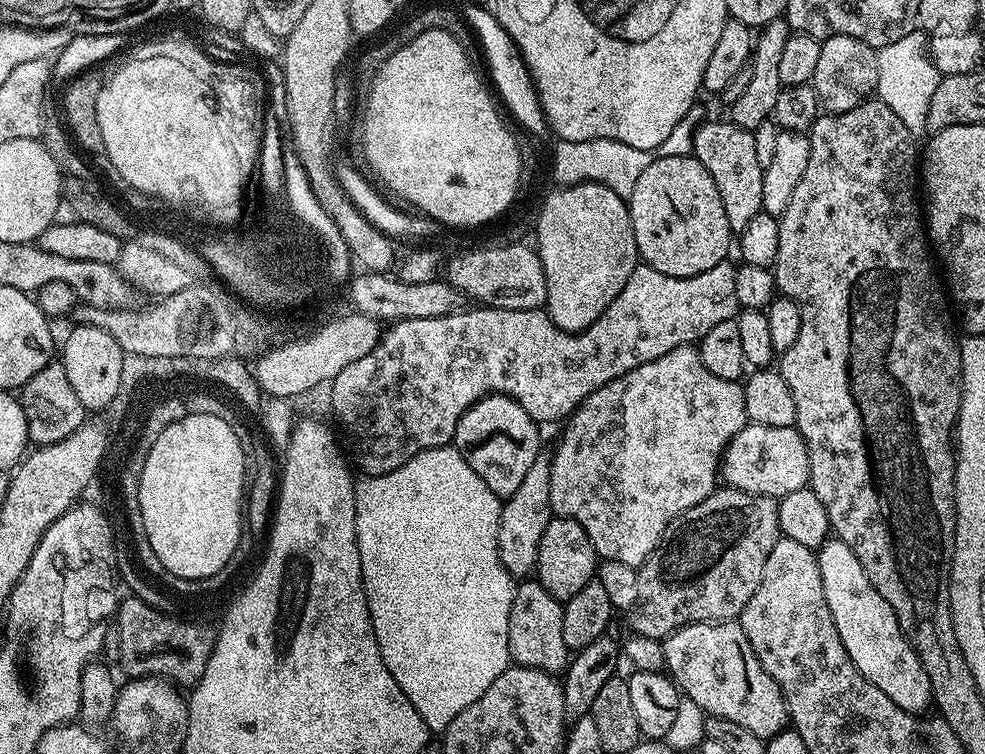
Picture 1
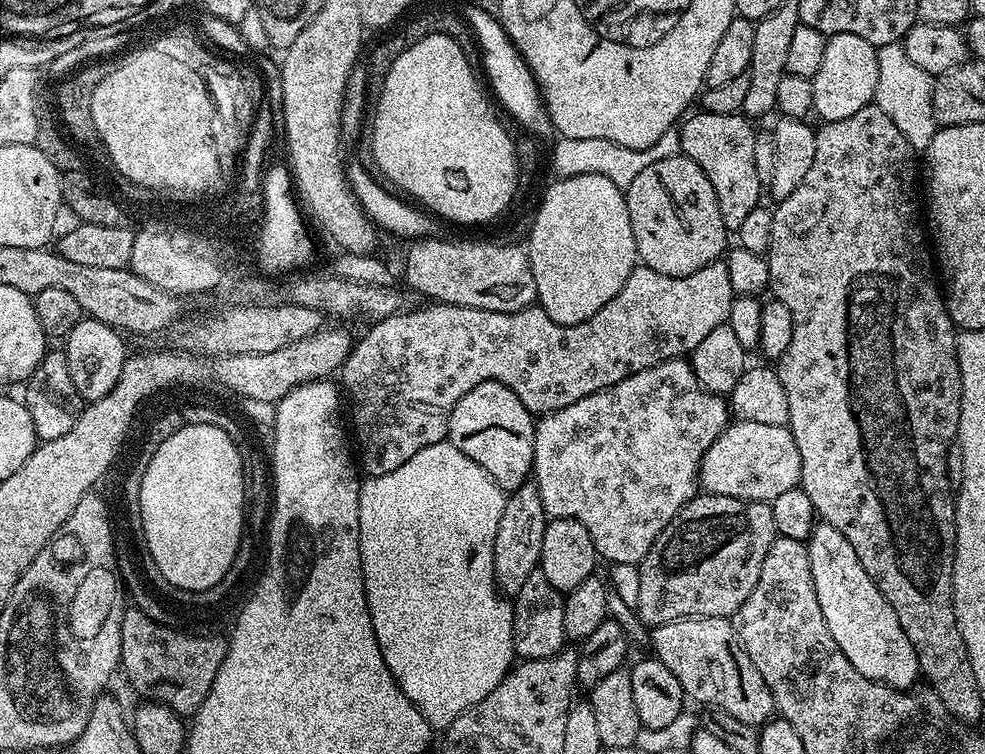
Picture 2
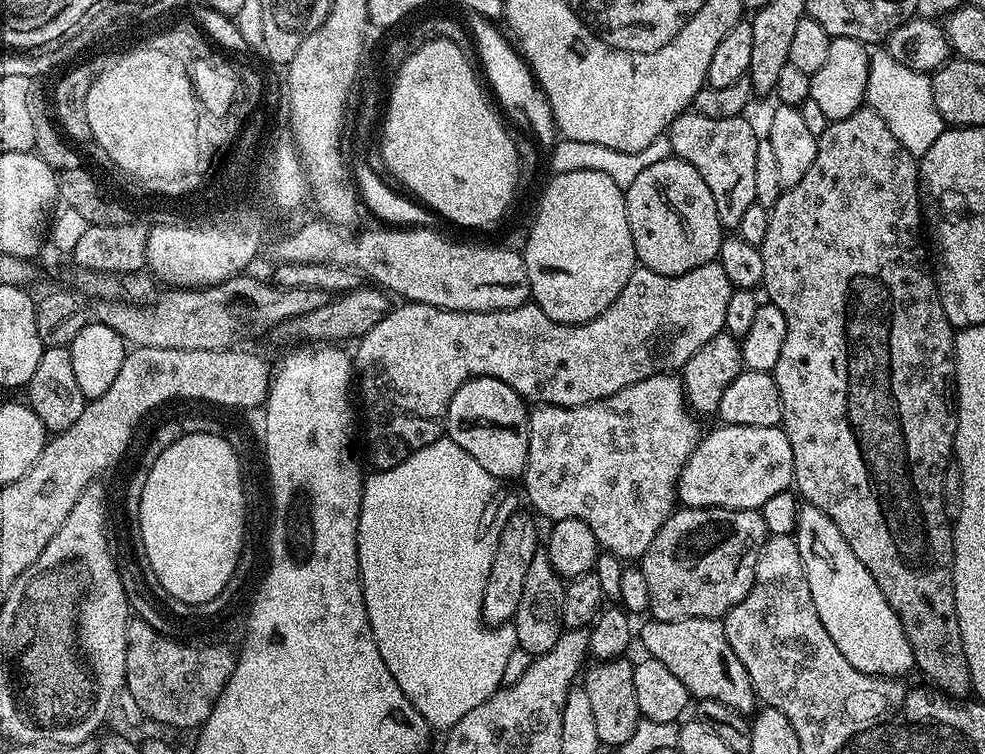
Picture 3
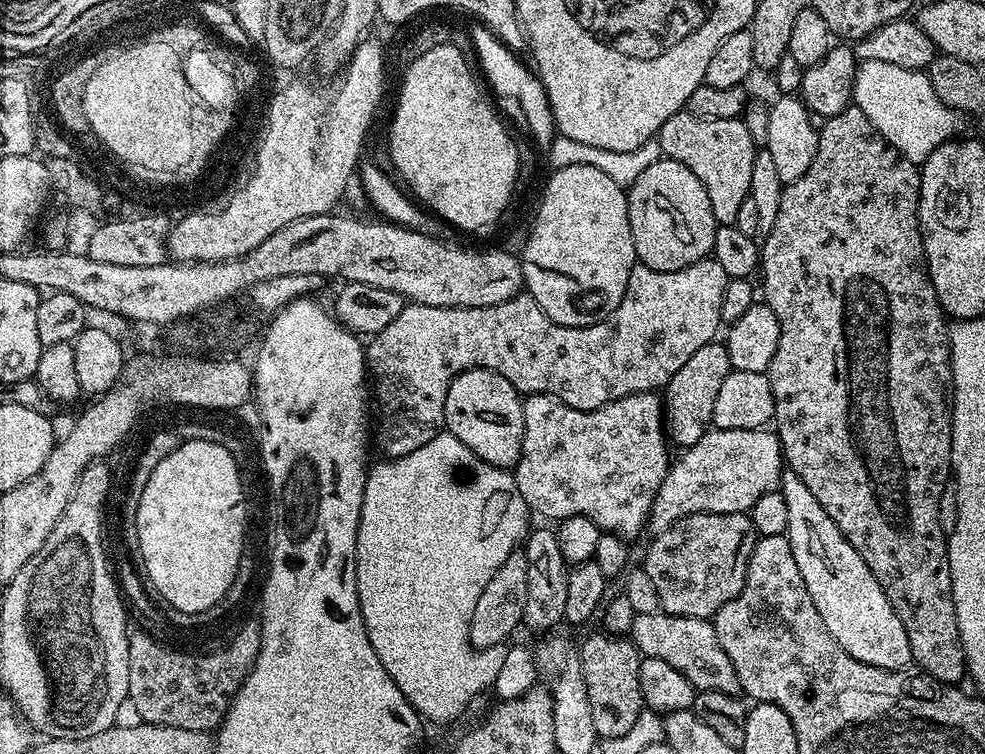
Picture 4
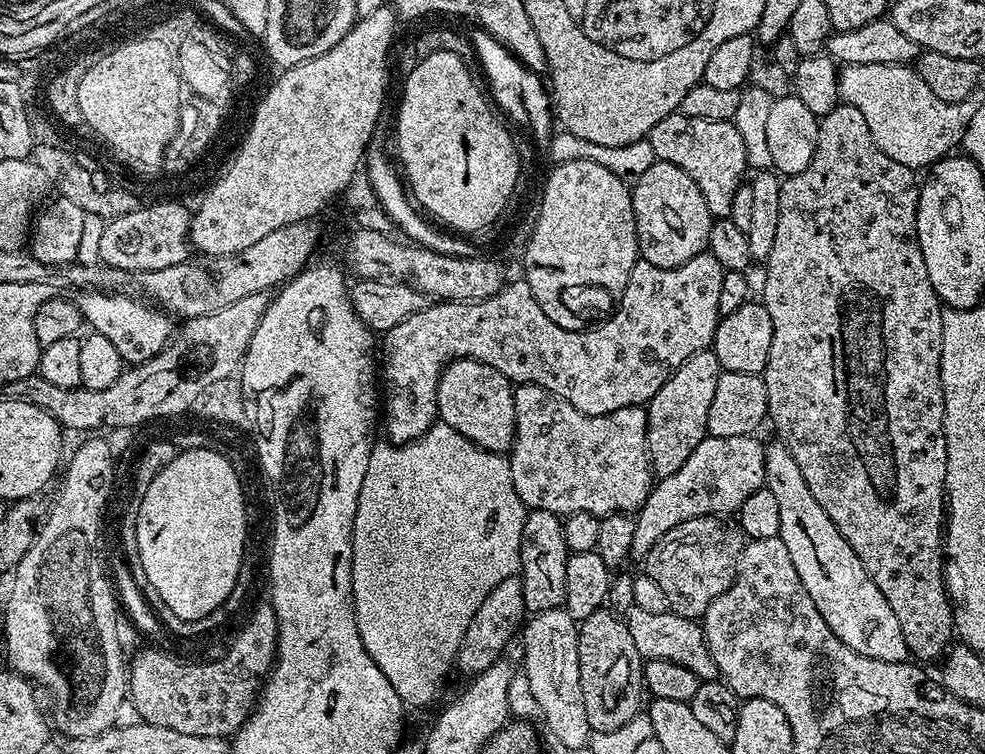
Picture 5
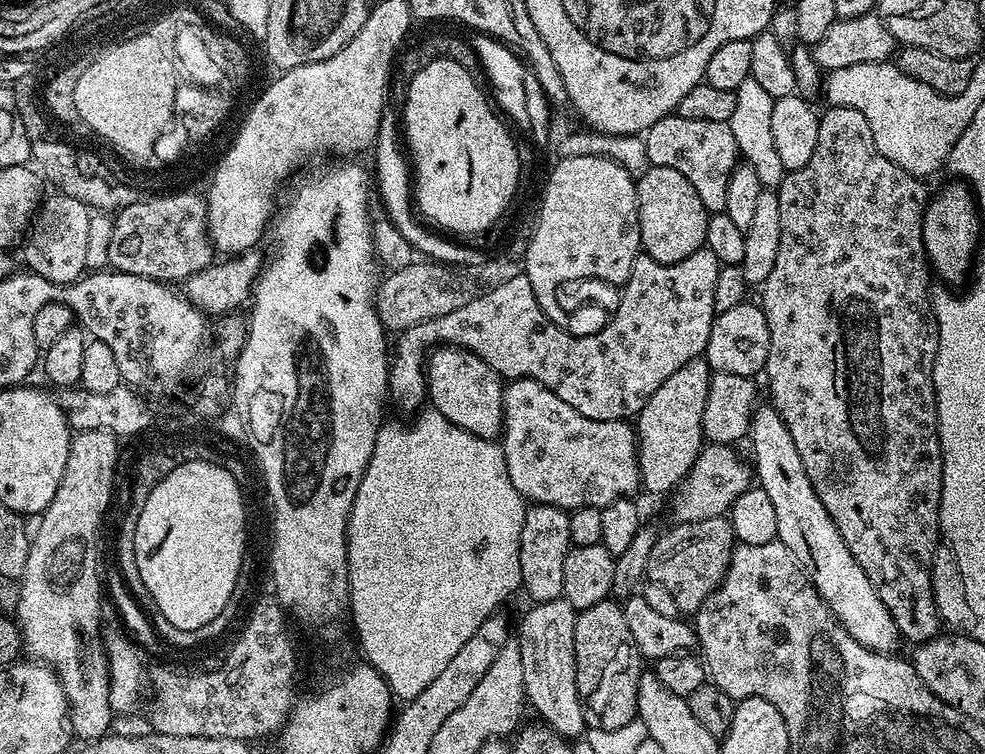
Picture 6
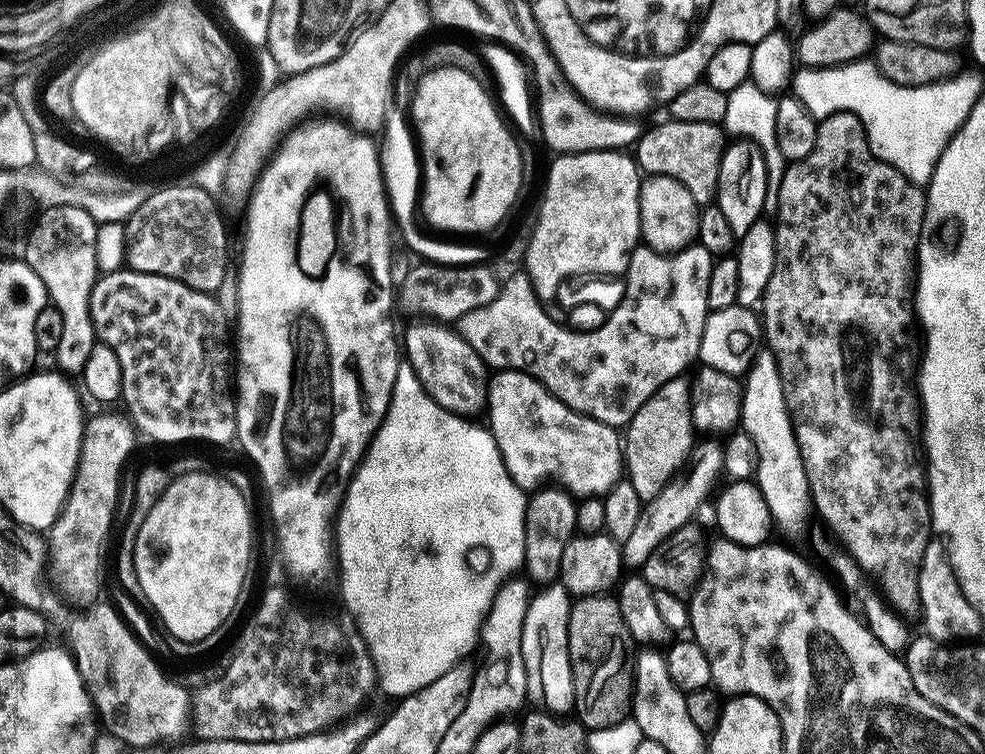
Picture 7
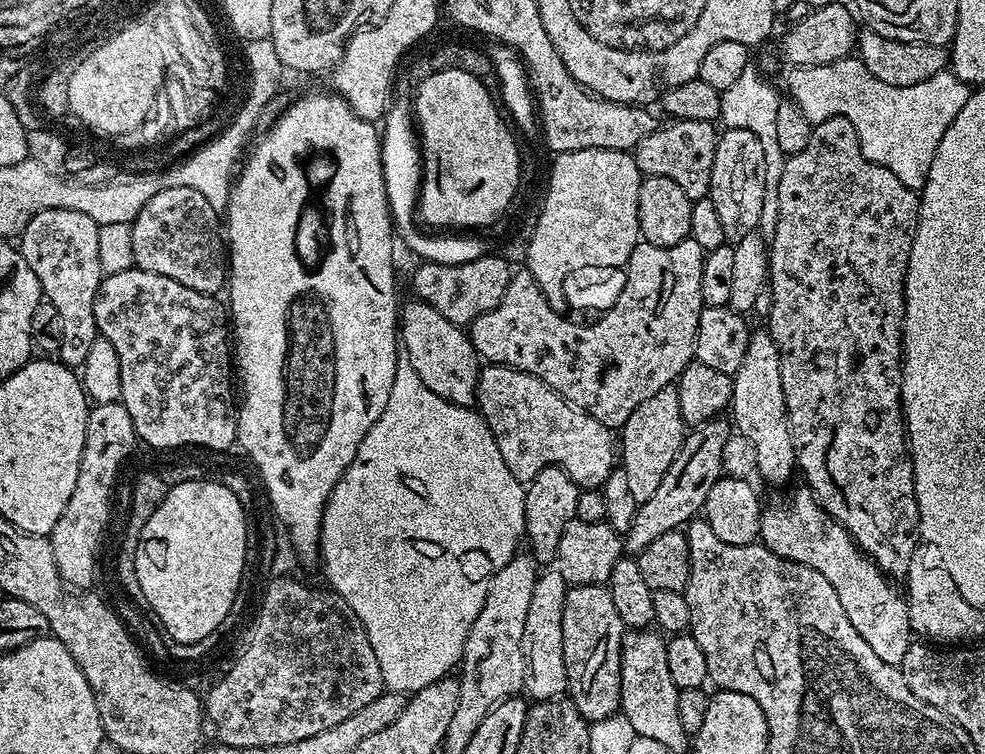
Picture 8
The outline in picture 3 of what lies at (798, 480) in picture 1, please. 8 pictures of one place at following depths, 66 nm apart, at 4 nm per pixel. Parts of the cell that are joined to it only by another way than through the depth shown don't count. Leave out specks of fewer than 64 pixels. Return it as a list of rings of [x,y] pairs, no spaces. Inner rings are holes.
[[[722,424],[720,428],[714,429],[710,434],[705,433],[695,450],[691,452],[690,458],[683,467],[682,474],[679,476],[677,484],[677,499],[683,507],[690,508],[724,508],[724,509],[754,509],[758,510],[764,505],[767,499],[772,498],[778,493],[787,491],[793,485],[793,451],[790,447],[790,440],[786,436],[783,427],[776,425],[774,427],[762,426],[734,426],[733,424]]]

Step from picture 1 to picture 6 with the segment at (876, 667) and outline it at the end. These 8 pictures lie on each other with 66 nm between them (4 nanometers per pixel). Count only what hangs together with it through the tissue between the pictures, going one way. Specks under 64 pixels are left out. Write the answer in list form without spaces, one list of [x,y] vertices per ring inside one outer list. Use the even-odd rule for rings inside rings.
[[[760,406],[753,412],[751,440],[752,456],[756,459],[755,479],[760,479],[757,480],[758,486],[766,490],[778,517],[776,539],[790,550],[824,605],[836,617],[840,627],[847,630],[850,638],[871,652],[891,653],[898,641],[894,618],[890,618],[874,586],[870,586],[870,578],[866,578],[862,566],[858,566],[854,554],[850,554],[842,534],[838,534],[838,526],[834,526],[830,514],[826,514],[826,506],[818,502],[818,494],[814,494],[814,486],[810,486],[810,478],[806,478],[794,440],[775,408]]]

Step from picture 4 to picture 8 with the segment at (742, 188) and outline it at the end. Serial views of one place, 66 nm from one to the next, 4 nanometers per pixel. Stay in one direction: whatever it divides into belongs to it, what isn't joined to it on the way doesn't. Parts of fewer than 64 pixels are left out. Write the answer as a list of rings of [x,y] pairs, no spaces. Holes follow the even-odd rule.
[[[672,120],[668,125],[657,127],[646,138],[642,138],[634,149],[636,165],[644,176],[670,178],[678,182],[682,190],[694,202],[705,199],[712,190],[712,171],[718,139],[717,125],[713,122],[690,122],[689,120]]]

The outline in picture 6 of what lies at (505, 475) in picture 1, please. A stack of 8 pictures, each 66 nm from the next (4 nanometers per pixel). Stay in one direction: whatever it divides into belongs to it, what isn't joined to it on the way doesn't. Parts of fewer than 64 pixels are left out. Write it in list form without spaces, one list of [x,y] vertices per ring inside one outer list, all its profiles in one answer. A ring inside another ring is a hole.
[[[440,346],[426,360],[426,396],[431,407],[454,426],[483,440],[495,441],[504,426],[504,389],[501,377],[482,358],[464,348]]]

